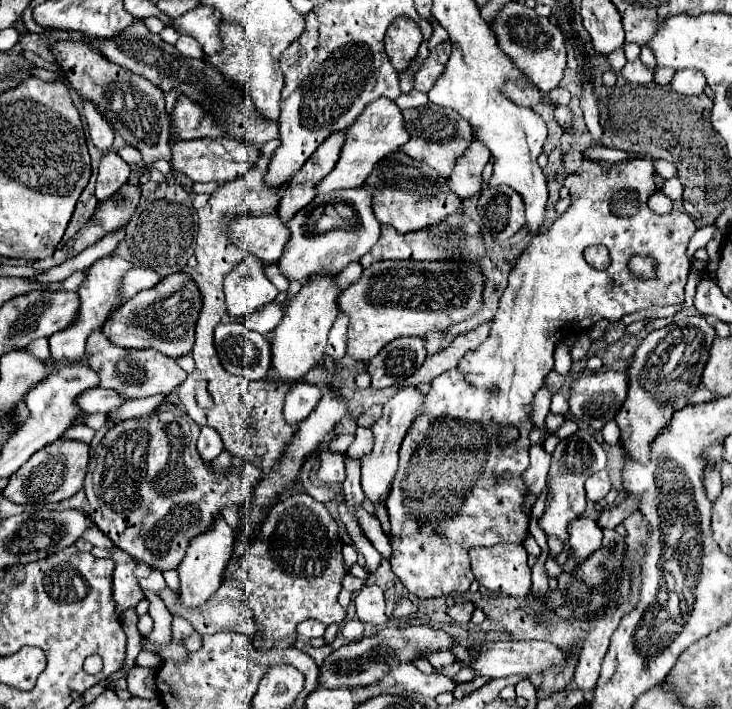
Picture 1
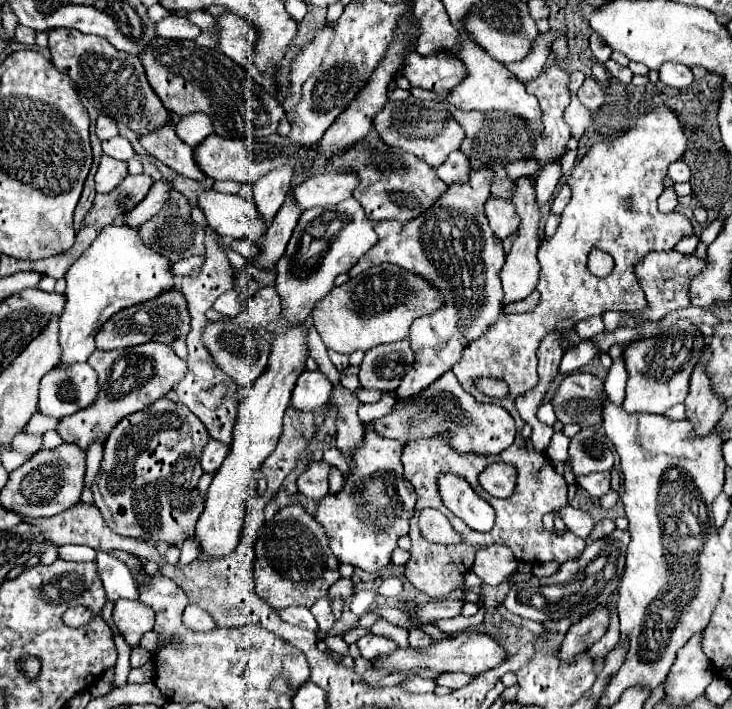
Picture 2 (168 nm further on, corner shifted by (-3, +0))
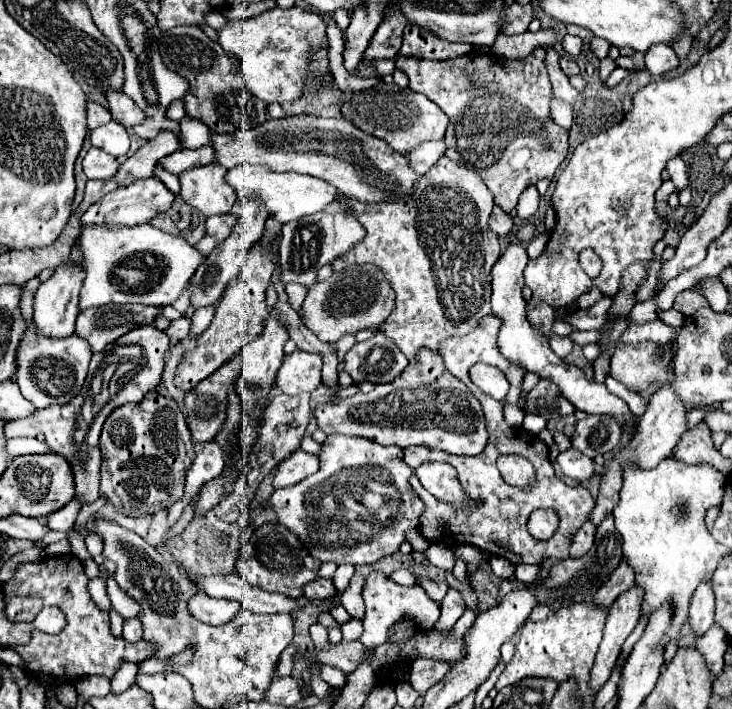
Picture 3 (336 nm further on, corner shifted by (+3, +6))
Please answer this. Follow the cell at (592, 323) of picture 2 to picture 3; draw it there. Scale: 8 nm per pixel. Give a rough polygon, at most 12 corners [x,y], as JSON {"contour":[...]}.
{"contour":[[598,287],[578,297],[578,307],[588,309],[604,295]]}

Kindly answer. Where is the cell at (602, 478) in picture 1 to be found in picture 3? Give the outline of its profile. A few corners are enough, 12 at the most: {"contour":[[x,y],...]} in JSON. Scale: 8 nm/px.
{"contour":[[574,447],[556,457],[564,475],[588,481],[594,461]]}

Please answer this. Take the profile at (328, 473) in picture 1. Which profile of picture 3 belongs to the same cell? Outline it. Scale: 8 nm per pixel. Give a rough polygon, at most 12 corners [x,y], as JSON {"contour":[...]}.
{"contour":[[296,449],[278,467],[274,487],[290,487],[318,471],[318,457]]}

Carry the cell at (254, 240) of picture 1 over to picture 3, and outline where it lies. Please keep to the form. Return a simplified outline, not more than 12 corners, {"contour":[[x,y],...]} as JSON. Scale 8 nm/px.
{"contour":[[218,163],[182,171],[180,197],[206,217],[230,213]]}

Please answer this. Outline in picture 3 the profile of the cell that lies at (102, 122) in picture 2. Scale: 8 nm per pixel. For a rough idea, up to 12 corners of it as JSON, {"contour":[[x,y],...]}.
{"contour":[[86,103],[88,127],[96,129],[112,119],[108,109]]}

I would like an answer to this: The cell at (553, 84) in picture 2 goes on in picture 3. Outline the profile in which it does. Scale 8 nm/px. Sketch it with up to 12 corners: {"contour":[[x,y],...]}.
{"contour":[[544,49],[398,57],[450,119],[446,157],[510,213],[552,179]]}

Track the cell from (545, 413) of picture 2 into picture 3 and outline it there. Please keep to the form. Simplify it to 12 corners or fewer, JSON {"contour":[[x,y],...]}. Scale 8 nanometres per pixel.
{"contour":[[526,415],[522,427],[532,435],[546,427],[546,419]]}

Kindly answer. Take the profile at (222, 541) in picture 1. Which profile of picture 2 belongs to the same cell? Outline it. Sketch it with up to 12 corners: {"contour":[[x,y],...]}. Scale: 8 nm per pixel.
{"contour":[[304,323],[276,333],[238,405],[230,453],[194,533],[200,561],[240,541],[246,487],[282,433],[310,357]]}

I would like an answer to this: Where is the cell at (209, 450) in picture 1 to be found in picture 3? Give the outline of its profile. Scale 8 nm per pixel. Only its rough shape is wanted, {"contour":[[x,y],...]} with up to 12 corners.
{"contour":[[218,441],[198,449],[186,473],[184,495],[170,507],[176,521],[198,497],[202,485],[222,473],[224,453]]}

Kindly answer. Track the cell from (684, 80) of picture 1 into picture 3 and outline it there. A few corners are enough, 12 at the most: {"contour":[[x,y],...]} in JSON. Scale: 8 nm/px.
{"contour":[[658,43],[646,51],[646,69],[660,77],[678,67],[672,47]]}

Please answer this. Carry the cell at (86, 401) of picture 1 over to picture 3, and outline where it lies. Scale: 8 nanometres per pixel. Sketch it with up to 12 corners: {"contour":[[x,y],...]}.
{"contour":[[38,279],[22,287],[26,319],[16,383],[36,409],[78,395],[92,351],[78,335],[40,335]]}

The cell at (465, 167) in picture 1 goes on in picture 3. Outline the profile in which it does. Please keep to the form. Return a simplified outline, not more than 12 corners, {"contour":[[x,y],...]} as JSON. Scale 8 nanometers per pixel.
{"contour":[[426,141],[406,159],[424,175],[444,155],[444,141]]}

